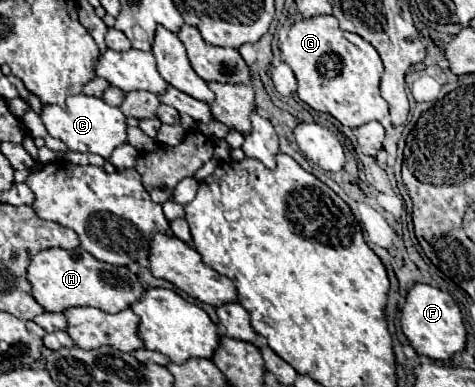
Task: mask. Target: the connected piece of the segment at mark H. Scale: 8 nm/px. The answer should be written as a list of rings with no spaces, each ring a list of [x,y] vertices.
[[[50,248],[36,254],[28,266],[28,280],[32,284],[32,296],[36,302],[48,312],[64,312],[72,306],[92,306],[110,314],[122,312],[138,302],[146,288],[142,286],[136,274],[130,274],[128,268],[108,266],[106,262],[96,262],[84,250],[64,250],[64,248]]]

